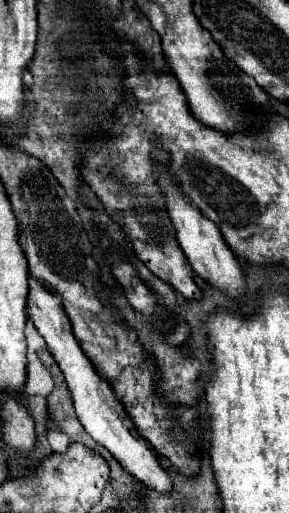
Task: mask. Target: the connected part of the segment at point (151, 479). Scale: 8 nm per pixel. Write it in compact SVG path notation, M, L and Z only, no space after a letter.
M29 277L27 313L33 319L39 335L45 339L51 355L55 357L55 361L59 363L59 367L61 367L61 371L67 379L69 391L73 395L77 417L79 417L81 425L85 427L85 431L97 443L107 447L111 451L111 455L121 463L121 467L127 473L131 473L139 483L143 483L145 487L151 487L153 491L159 491L159 493L171 493L173 491L173 481L171 481L169 473L161 467L157 453L153 451L153 447L145 439L139 437L133 421L129 419L123 403L113 393L111 385L105 379L99 377L93 363L81 351L81 345L71 331L71 321L65 315L65 311L61 309L61 297L57 297L55 293L49 293L49 289L45 289L41 285L41 281Z

